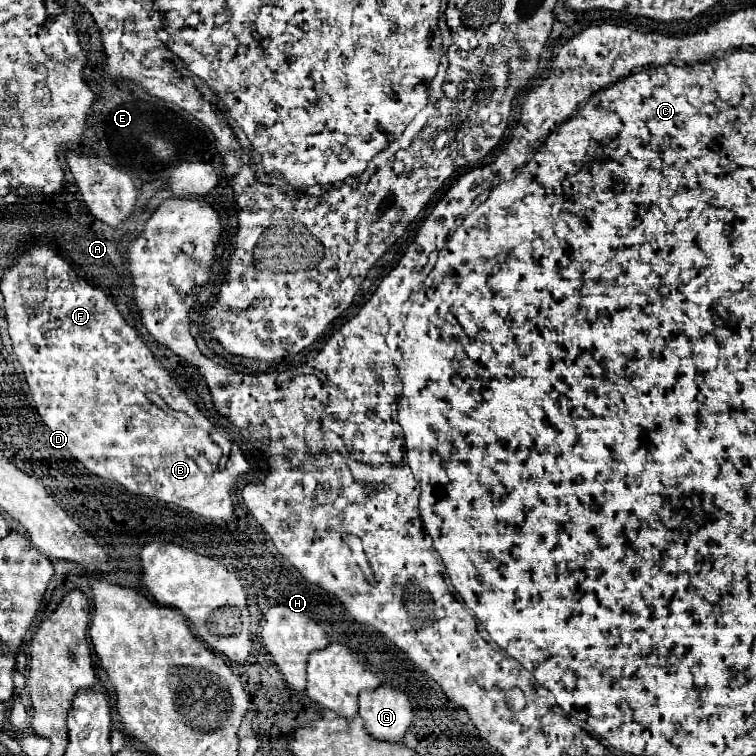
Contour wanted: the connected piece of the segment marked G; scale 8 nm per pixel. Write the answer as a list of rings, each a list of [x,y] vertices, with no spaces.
[[[381,684],[373,692],[361,692],[358,697],[358,714],[365,722],[365,730],[375,738],[375,740],[385,740],[391,744],[403,744],[405,734],[409,726],[413,724],[413,702],[409,696],[405,696],[401,690],[391,688],[387,684]]]

